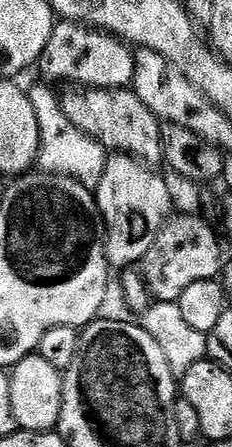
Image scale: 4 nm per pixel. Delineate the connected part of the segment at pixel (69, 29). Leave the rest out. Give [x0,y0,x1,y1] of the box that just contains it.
[38,19,135,89]

